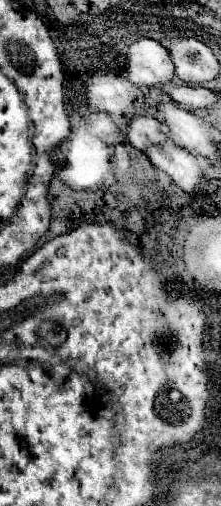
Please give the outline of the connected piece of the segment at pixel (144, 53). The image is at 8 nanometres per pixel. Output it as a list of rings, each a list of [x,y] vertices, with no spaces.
[[[151,38],[133,42],[127,50],[127,66],[121,70],[133,84],[159,88],[175,78],[175,68],[169,52]]]

